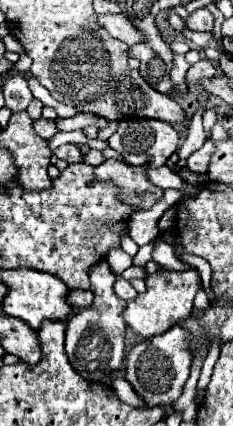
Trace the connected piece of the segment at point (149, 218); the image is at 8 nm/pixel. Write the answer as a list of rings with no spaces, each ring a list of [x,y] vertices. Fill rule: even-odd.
[[[166,189],[164,197],[152,209],[148,209],[148,211],[136,211],[134,215],[130,215],[130,219],[128,219],[128,234],[139,247],[150,243],[152,239],[156,239],[156,235],[160,233],[158,219],[182,195],[184,193],[180,189]]]

